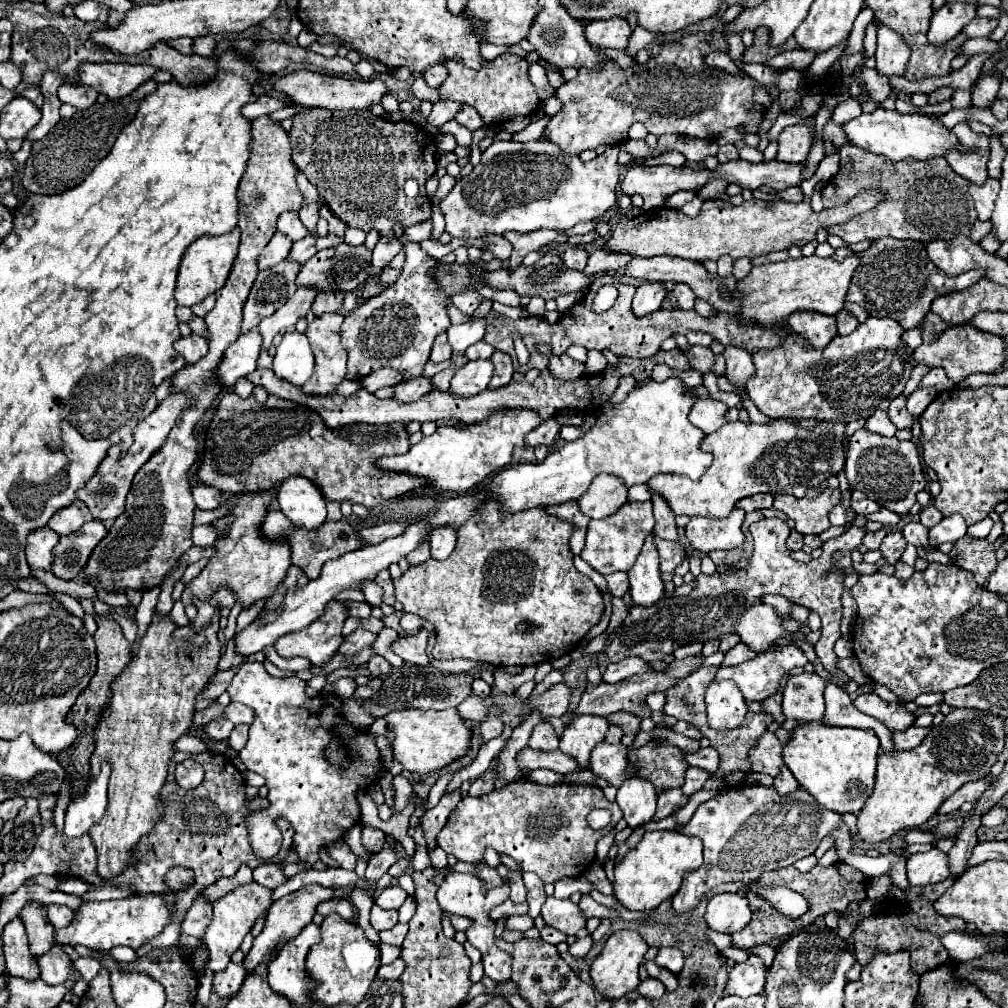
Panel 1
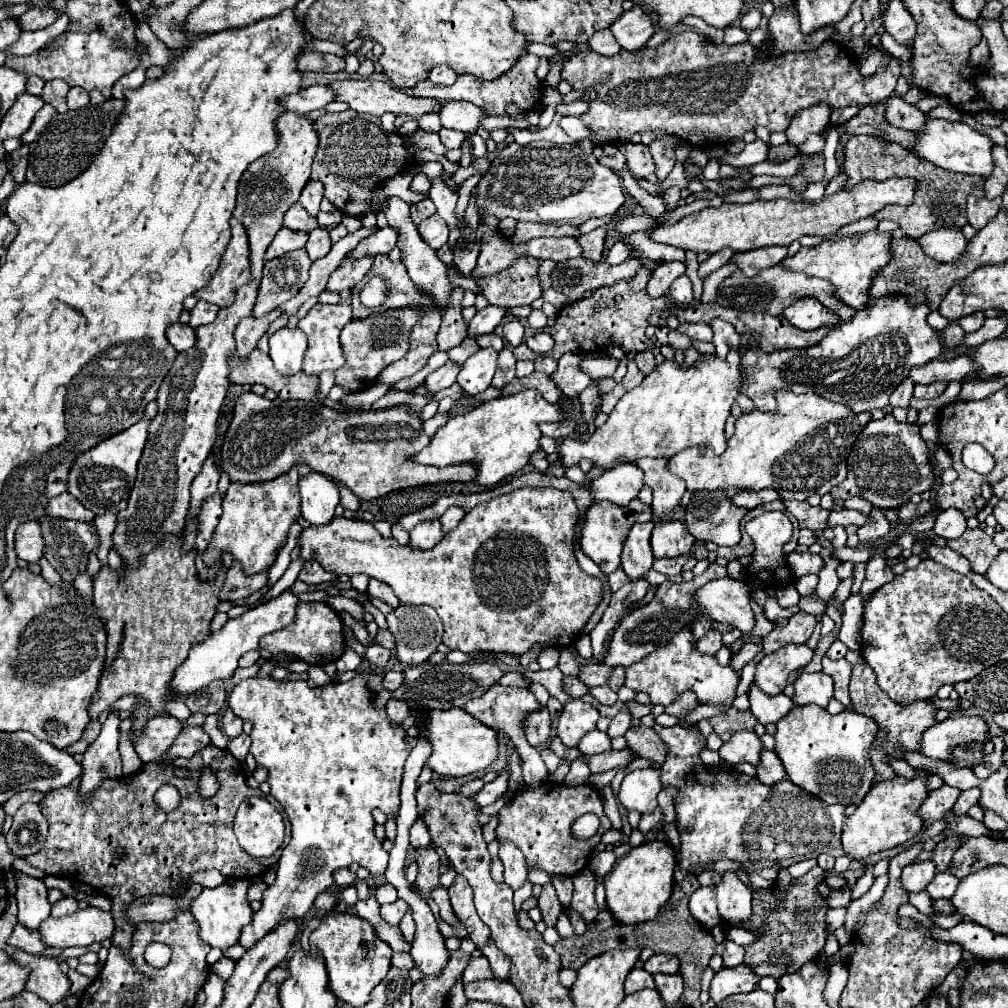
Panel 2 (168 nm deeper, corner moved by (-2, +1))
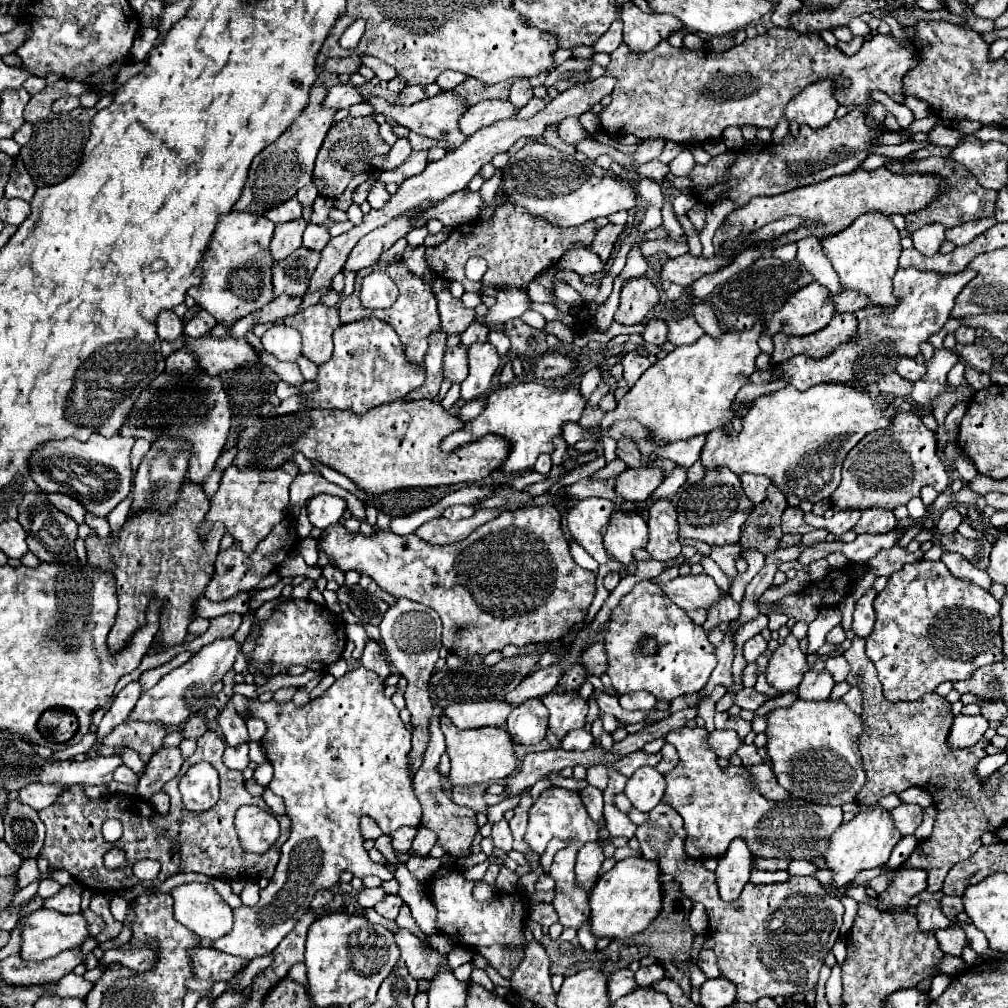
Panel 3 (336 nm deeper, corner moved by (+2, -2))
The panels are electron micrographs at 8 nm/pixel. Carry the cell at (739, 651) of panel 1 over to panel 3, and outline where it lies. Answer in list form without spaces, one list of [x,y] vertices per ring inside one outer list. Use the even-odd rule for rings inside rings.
[[[758,634],[758,636],[754,636],[754,638],[750,638],[746,644],[744,644],[744,658],[746,658],[746,662],[750,664],[750,662],[754,662],[764,650],[766,650],[766,646],[768,646],[768,642]]]

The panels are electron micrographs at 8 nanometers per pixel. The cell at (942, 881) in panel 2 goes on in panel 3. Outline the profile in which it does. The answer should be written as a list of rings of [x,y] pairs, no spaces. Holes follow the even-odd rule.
[[[938,900],[920,902],[916,906],[916,918],[918,918],[918,926],[922,926],[924,930],[948,928],[948,924],[950,924],[950,920],[942,914],[942,906]]]

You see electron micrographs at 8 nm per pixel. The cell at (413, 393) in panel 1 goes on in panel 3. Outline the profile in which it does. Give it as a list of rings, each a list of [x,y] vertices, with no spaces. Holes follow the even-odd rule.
[[[456,346],[452,352],[446,352],[444,364],[442,364],[444,380],[450,384],[460,384],[468,376],[468,354],[466,348]]]

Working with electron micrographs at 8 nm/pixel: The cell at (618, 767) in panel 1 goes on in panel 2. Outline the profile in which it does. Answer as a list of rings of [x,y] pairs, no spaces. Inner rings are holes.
[[[598,729],[586,733],[586,737],[582,737],[582,741],[578,743],[578,751],[584,755],[596,755],[596,753],[604,753],[610,751],[610,737]]]

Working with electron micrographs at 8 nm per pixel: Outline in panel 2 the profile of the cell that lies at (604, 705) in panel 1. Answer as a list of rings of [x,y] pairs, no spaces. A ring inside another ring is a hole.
[[[710,629],[700,641],[698,641],[698,651],[716,655],[716,651],[722,647],[722,633],[716,629]]]

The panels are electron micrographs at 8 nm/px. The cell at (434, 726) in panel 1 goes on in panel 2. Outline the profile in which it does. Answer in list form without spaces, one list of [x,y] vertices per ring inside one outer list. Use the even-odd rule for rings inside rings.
[[[452,707],[448,711],[434,709],[426,715],[424,721],[426,739],[432,745],[432,755],[428,759],[428,767],[434,769],[442,777],[462,777],[486,771],[498,757],[498,733],[486,725],[482,725],[478,719],[470,717],[458,707]]]

